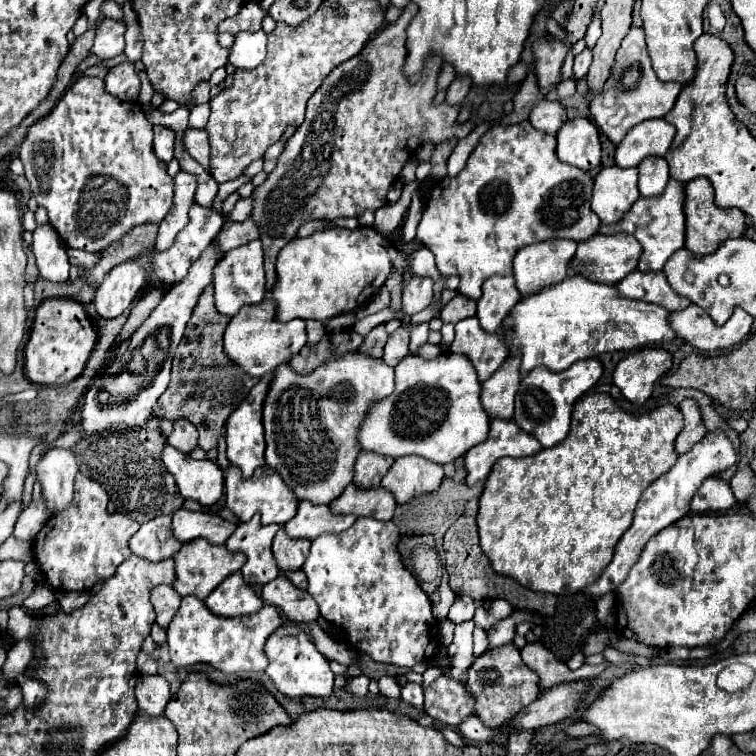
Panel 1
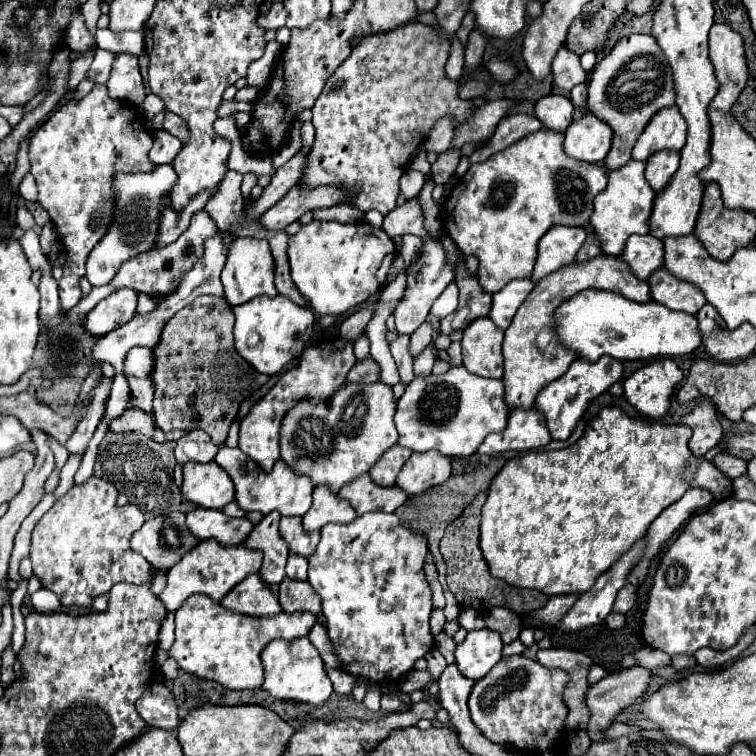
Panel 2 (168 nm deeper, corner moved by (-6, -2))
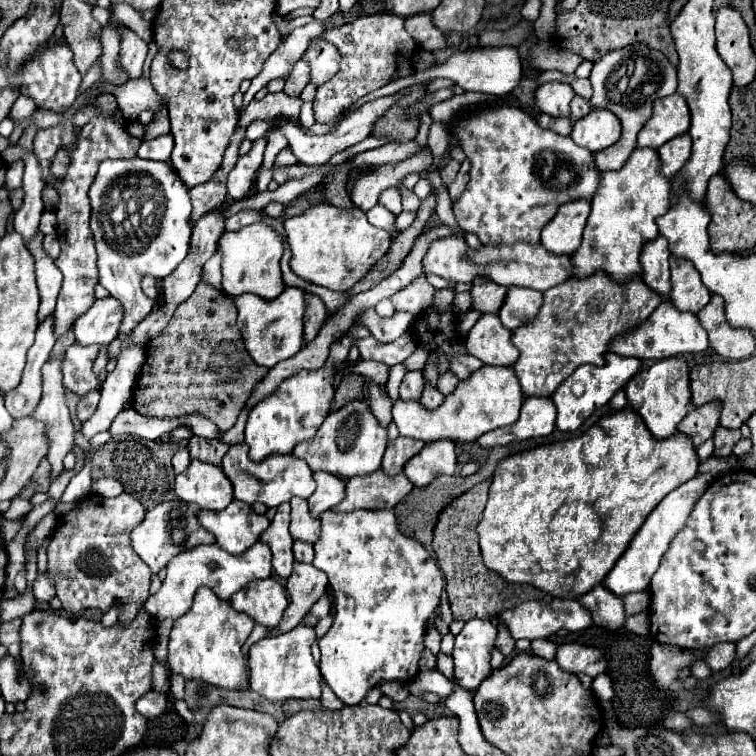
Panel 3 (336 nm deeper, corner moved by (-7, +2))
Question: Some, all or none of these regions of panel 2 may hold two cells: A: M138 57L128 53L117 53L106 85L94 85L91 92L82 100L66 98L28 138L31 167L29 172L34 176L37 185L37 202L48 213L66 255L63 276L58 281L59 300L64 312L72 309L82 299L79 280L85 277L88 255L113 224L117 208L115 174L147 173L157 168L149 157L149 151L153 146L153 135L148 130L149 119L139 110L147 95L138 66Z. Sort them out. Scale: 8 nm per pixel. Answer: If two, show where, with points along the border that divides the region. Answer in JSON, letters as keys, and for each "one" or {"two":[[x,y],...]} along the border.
{"A":{"two":[[106,85],[107,92],[111,97],[138,107]]}}

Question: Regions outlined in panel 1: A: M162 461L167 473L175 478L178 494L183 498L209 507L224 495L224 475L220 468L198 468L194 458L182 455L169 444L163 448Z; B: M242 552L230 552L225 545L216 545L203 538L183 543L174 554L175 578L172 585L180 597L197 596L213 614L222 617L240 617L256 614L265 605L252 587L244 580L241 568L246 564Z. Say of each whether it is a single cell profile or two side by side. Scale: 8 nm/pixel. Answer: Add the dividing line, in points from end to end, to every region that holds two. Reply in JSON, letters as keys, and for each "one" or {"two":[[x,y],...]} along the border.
{"A":"one","B":{"two":[[240,571],[235,571],[228,575],[203,601]]}}

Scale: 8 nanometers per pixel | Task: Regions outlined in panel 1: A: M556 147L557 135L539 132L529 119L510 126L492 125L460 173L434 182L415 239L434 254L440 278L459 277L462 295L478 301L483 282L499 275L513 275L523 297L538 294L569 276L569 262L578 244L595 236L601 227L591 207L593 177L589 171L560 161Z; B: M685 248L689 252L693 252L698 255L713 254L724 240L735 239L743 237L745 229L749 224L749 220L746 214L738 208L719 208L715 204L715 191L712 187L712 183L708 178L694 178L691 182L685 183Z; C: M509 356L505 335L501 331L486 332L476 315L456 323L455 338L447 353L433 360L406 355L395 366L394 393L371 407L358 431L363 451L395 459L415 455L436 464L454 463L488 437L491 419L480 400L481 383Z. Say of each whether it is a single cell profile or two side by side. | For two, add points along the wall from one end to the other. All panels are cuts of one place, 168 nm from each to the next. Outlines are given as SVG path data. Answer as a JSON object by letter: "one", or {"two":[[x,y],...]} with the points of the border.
{"A":{"two":[[578,243],[574,239],[553,237],[525,245],[516,253],[512,260],[513,274]]},"B":"one","C":{"two":[[449,351],[461,354],[469,361],[480,383]]}}

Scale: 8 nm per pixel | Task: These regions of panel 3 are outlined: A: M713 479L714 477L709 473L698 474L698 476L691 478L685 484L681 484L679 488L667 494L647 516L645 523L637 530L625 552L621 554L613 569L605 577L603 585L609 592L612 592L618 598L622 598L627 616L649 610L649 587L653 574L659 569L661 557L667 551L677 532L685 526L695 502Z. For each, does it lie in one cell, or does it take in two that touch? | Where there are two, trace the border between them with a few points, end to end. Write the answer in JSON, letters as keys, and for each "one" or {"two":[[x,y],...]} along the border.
{"A":{"two":[[648,591],[632,592],[621,597]]}}

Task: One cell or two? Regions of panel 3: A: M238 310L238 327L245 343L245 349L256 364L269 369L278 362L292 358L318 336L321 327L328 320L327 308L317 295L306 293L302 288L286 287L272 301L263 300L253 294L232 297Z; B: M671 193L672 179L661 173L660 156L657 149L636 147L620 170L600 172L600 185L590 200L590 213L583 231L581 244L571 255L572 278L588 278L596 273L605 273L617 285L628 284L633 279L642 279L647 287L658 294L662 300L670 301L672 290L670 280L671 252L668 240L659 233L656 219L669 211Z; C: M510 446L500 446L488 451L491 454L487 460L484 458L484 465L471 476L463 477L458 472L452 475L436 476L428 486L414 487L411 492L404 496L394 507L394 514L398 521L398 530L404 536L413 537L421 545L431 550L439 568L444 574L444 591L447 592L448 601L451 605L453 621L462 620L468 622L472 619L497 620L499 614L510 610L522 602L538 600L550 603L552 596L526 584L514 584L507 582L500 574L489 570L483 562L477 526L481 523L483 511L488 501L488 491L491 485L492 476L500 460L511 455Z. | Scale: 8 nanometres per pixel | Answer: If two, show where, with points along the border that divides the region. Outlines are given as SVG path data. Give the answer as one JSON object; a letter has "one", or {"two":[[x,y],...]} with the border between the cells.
{"A":{"two":[[305,292],[305,308],[302,321],[304,344]]},"B":{"two":[[660,235],[650,240],[640,251],[639,263],[642,267],[642,278]]},"C":{"two":[[491,479],[487,478],[475,483],[451,499],[439,511],[432,529],[431,549]]}}

